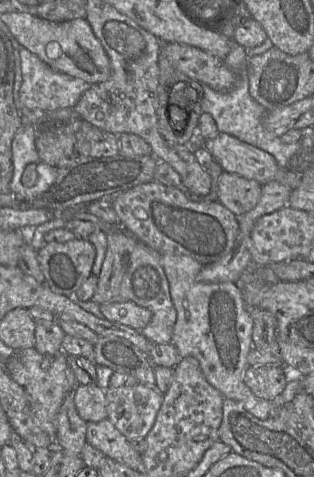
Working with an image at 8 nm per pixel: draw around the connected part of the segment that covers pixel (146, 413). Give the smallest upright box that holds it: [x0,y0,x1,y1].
[106,383,163,441]

